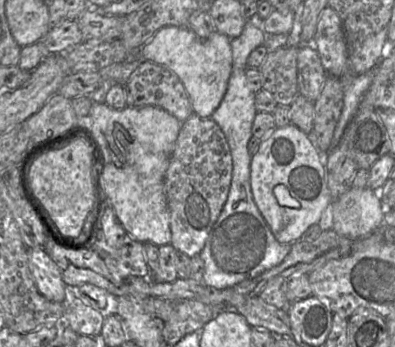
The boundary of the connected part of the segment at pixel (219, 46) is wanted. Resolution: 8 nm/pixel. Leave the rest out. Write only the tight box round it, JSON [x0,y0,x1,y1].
[140,26,232,118]

